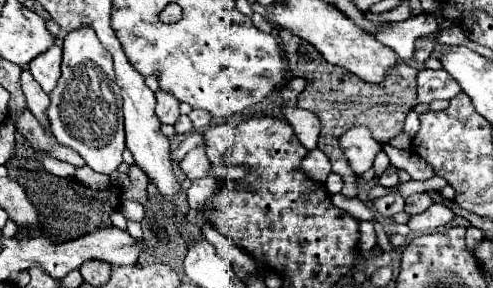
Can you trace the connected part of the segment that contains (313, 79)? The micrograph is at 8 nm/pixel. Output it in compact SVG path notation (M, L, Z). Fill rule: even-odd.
M286 29L280 31L280 43L282 43L282 51L284 51L284 57L288 61L288 69L292 71L292 75L308 79L304 91L298 95L298 107L308 109L320 117L322 133L320 133L318 147L330 157L332 171L344 179L342 195L358 197L358 179L354 171L350 169L346 155L340 151L338 139L350 127L356 127L356 125L368 127L372 131L372 139L380 143L388 143L390 139L400 135L406 115L418 105L418 99L416 99L418 69L406 63L396 63L394 67L390 67L382 83L368 83L364 79L358 79L356 75L352 75L350 71L342 67L336 67L336 65L332 67L330 63L322 59L316 47L312 47L310 43L306 43L304 39L296 37L294 33Z

